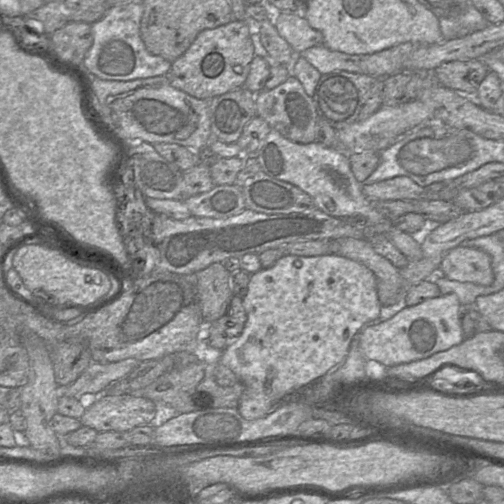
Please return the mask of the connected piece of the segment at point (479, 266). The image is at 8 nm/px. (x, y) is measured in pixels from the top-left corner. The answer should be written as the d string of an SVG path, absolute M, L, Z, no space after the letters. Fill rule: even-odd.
M464 245L448 251L438 270L446 278L458 282L490 286L494 281L490 255Z

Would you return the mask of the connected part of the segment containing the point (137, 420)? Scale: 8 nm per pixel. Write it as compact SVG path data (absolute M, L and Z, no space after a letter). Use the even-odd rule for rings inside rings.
M118 394L98 398L79 421L97 432L129 432L135 427L150 425L155 414L151 400Z

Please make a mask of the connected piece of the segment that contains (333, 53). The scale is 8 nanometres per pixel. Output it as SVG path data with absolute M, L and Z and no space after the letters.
M323 45L308 48L301 54L296 54L296 55L303 56L312 66L314 66L320 72L320 74L328 74L335 71L347 71L352 73L360 72L359 62L361 60L361 55L345 54L343 52L329 49Z

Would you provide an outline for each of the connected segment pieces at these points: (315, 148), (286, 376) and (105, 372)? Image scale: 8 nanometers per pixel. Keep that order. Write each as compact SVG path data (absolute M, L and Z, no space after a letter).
M271 129L269 134L261 141L257 151L257 160L263 172L281 181L297 186L306 192L314 202L316 208L335 218L361 218L374 224L388 223L392 221L383 216L373 205L373 201L368 199L362 192L362 184L357 181L352 173L349 154L339 151L336 148L328 148L318 142L301 144L285 138L280 132Z
M338 254L320 256L284 255L272 267L262 268L250 276L248 291L242 301L247 314L244 329L230 346L221 351L219 362L229 368L244 385L244 391L237 410L247 420L265 417L279 402L297 395L299 391L303 391L308 385L324 376L331 368L341 363L348 353L353 337L359 334L367 325L378 323L382 308L378 299L377 282L374 273L365 265Z
M134 358L113 363L92 362L74 382L58 386L58 399L72 397L79 400L85 393L99 393L109 387L109 383L126 376L140 363Z

